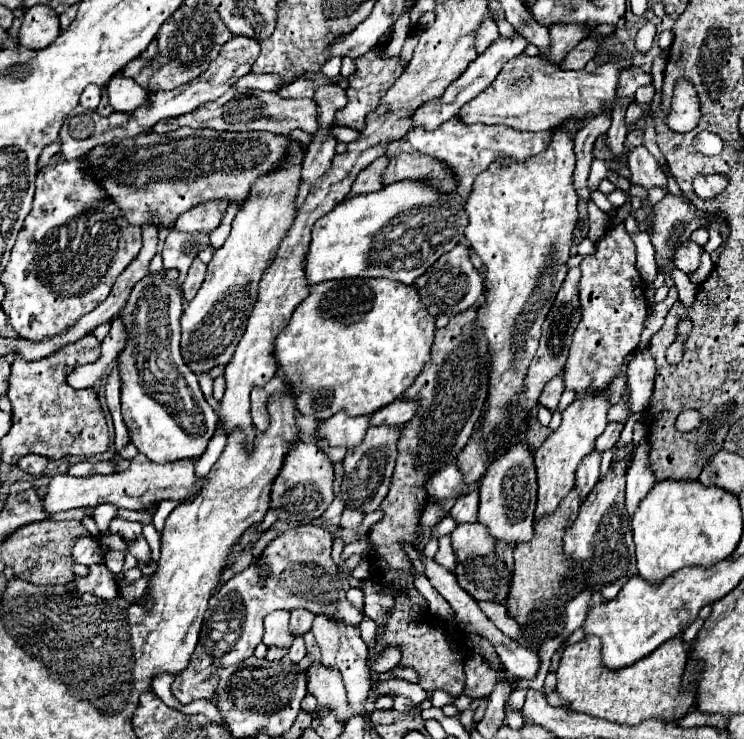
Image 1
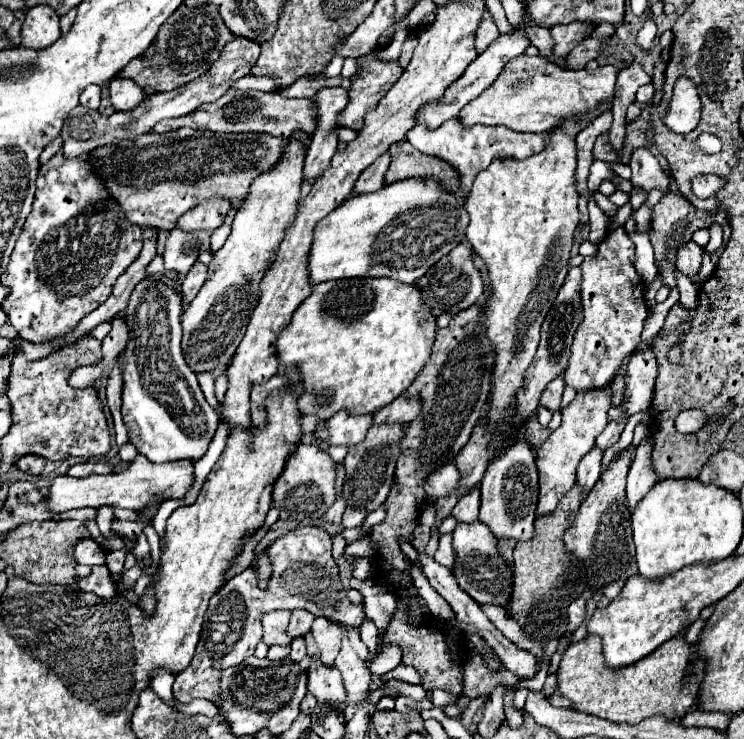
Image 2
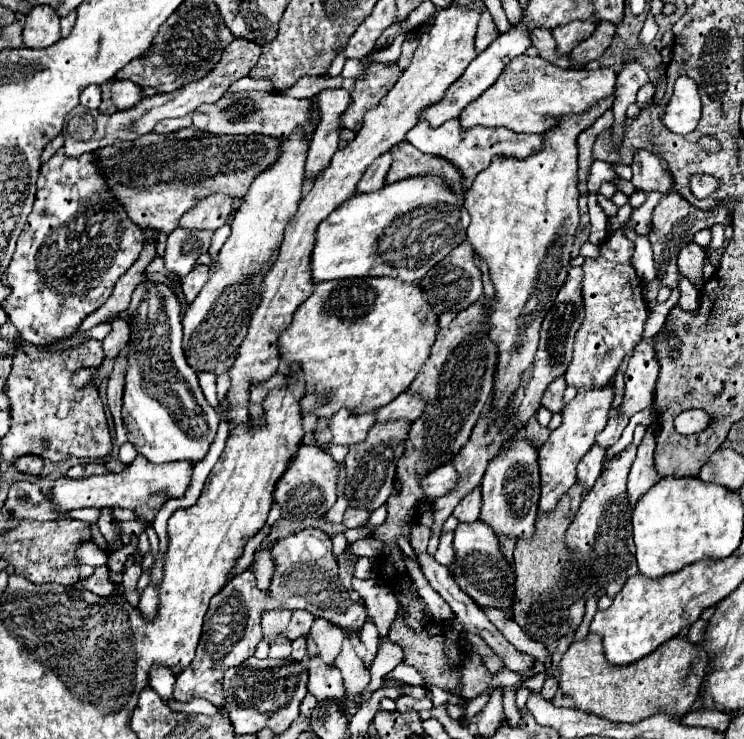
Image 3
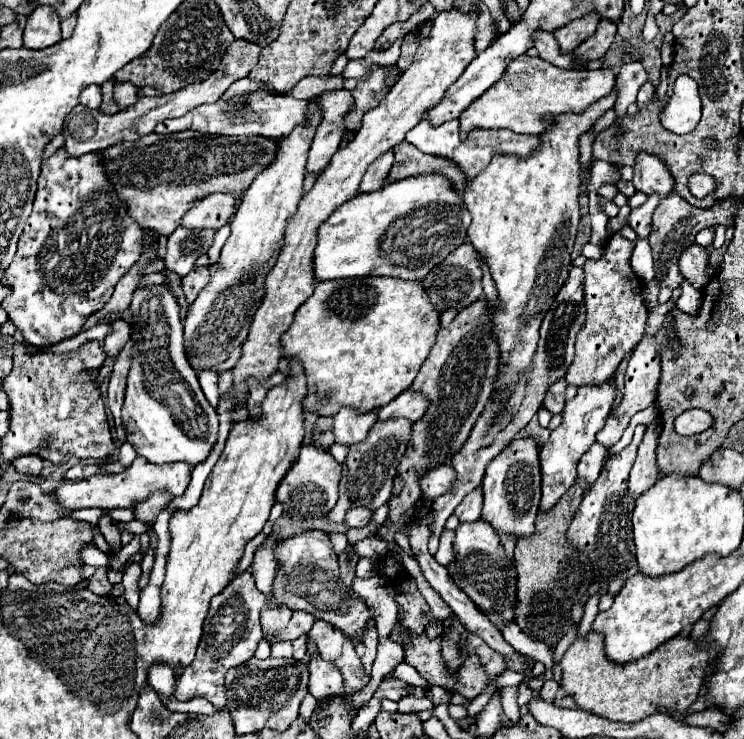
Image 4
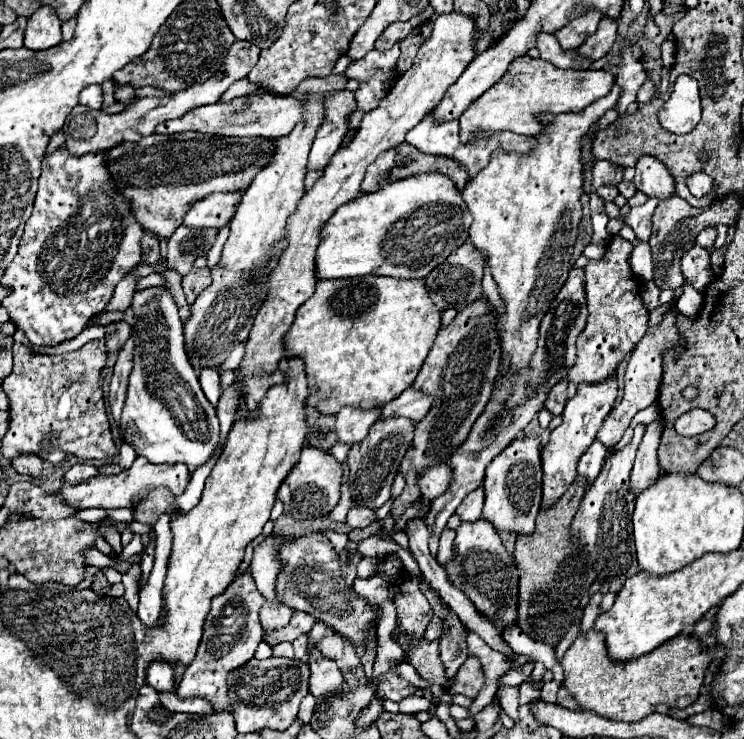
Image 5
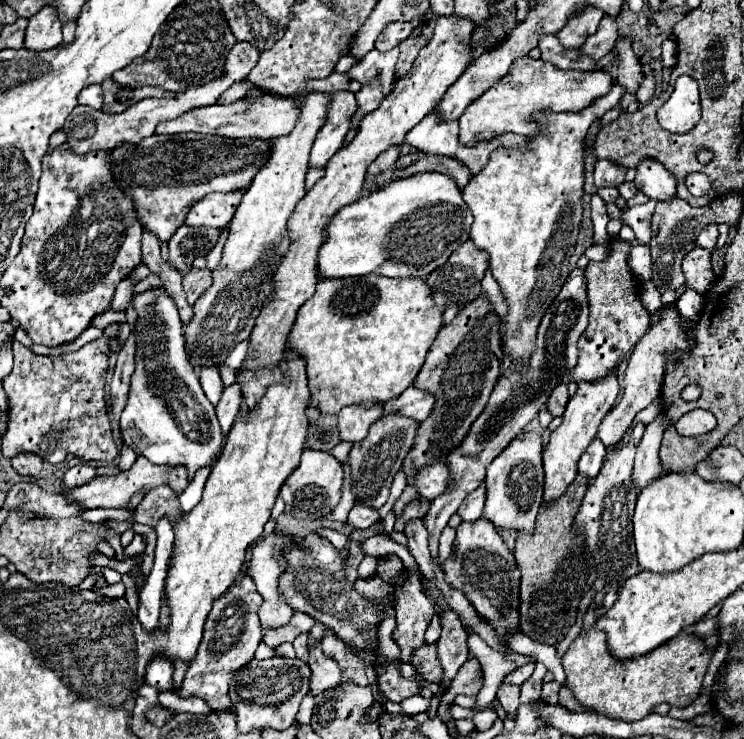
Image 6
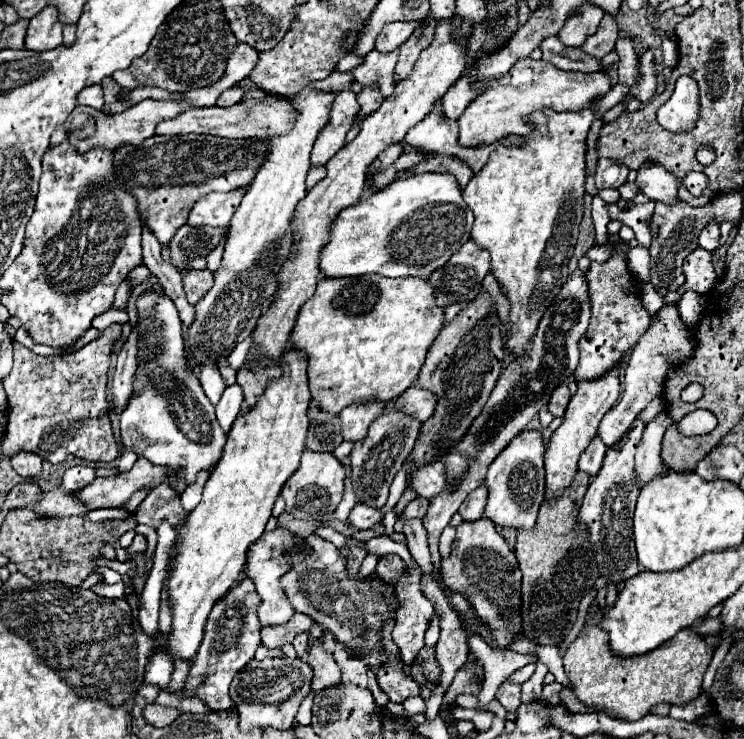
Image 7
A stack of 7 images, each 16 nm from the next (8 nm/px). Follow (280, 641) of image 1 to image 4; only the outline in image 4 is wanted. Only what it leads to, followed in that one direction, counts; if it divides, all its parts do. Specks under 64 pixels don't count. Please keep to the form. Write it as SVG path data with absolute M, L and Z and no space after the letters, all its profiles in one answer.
M264 606L260 612L260 622L262 622L264 634L270 636L272 632L286 628L290 622L290 616L292 616L292 610L286 606Z

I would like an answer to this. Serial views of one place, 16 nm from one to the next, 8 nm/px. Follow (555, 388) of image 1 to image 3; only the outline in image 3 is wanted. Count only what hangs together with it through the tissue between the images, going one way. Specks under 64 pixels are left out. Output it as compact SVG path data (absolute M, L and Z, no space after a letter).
M558 378L554 380L548 390L544 392L544 398L542 398L542 406L548 408L550 412L562 412L564 408L564 390L566 390L566 382L564 378Z

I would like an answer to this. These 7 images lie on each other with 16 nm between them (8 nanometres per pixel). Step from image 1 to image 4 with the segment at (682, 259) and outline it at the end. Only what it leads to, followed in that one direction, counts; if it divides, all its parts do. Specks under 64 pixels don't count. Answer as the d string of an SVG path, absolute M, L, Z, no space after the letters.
M690 246L684 250L684 256L680 256L680 272L682 276L698 290L704 290L712 278L706 274L708 268L708 250L700 246Z

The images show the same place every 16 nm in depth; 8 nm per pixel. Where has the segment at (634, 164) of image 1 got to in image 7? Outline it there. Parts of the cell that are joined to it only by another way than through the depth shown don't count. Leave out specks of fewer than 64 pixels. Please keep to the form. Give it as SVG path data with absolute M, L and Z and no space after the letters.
M646 162L640 170L638 170L638 178L636 184L640 186L640 190L654 202L664 202L664 204L676 204L678 198L678 186L680 182L676 180L676 176L668 174L660 164L652 164Z

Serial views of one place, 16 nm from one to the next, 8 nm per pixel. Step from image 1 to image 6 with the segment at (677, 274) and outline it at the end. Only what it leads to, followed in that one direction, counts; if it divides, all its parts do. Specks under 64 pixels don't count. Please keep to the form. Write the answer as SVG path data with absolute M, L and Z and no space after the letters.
M688 288L678 300L678 312L688 324L694 324L702 312L702 294L692 292L692 288Z

